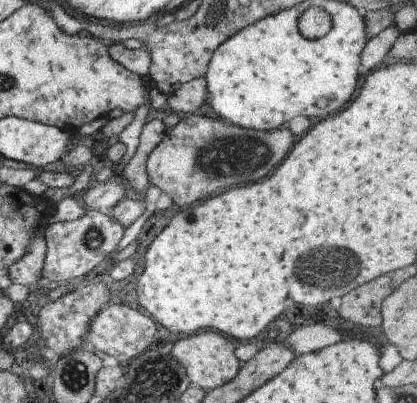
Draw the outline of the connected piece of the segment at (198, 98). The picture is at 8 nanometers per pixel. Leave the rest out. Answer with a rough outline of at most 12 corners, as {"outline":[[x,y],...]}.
{"outline":[[203,77],[167,93],[166,105],[180,117],[206,102]]}

